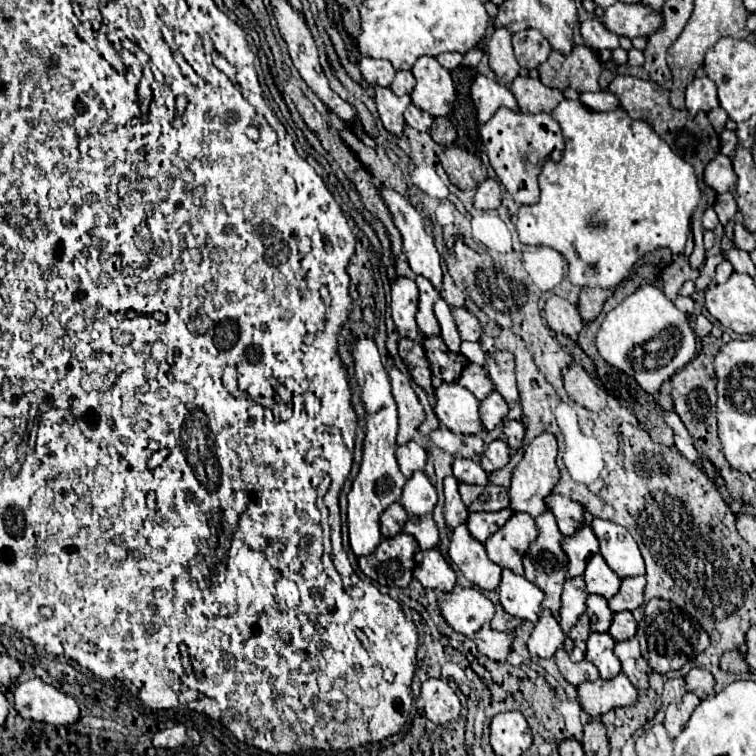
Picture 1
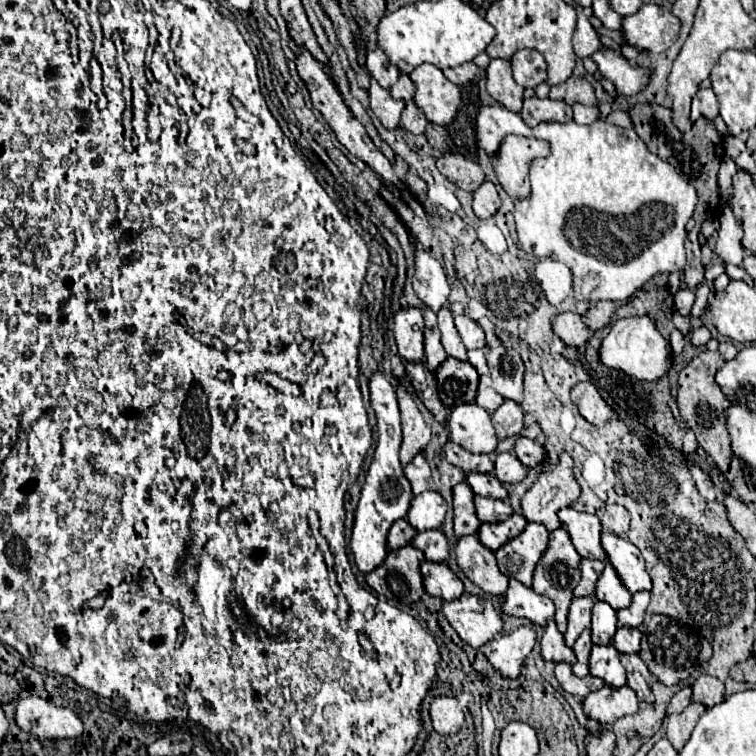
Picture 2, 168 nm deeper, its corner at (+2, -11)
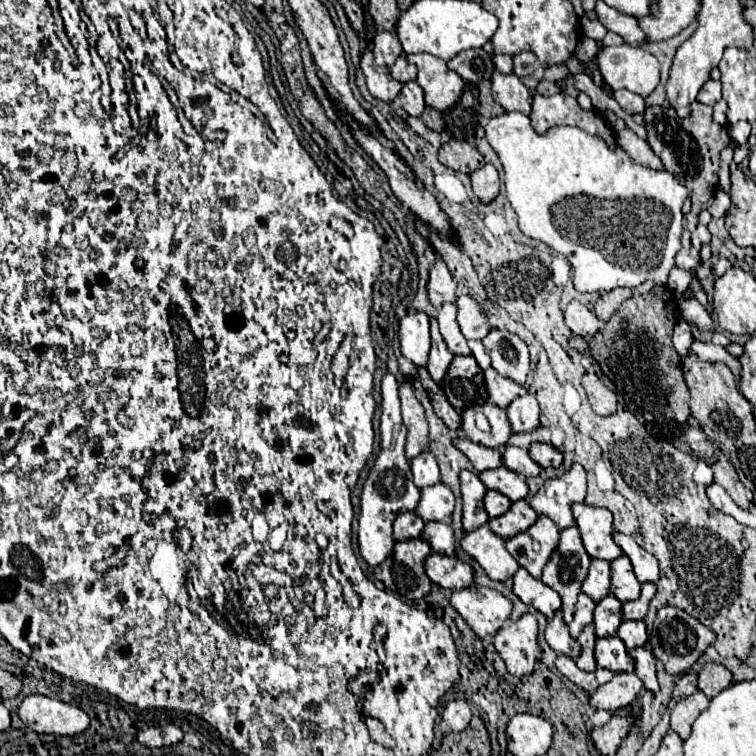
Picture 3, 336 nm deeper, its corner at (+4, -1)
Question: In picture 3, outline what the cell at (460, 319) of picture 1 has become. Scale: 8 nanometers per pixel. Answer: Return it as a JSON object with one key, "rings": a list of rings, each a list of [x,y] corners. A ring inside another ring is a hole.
{"rings":[[[460,295],[458,301],[458,323],[466,339],[484,339],[490,331],[488,319],[482,311],[482,307],[470,297],[470,295]]]}

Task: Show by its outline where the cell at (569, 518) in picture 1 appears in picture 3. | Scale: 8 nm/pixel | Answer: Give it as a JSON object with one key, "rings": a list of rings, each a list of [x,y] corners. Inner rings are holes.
{"rings":[[[576,503],[572,511],[578,523],[578,529],[582,533],[584,547],[590,557],[614,561],[622,555],[622,549],[614,543],[614,537],[612,537],[614,525],[612,525],[612,513],[608,509]]]}

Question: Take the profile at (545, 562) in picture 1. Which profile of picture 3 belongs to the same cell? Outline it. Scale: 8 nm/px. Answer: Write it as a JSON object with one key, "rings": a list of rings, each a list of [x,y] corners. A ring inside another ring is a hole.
{"rings":[[[568,527],[560,531],[560,545],[544,567],[542,581],[552,587],[562,597],[564,621],[570,623],[574,615],[574,605],[580,595],[582,581],[588,575],[590,557],[582,545],[580,531]]]}

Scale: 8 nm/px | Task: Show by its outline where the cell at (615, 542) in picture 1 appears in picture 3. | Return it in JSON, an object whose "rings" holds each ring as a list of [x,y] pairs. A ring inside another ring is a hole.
{"rings":[[[616,533],[614,535],[614,541],[622,547],[622,551],[630,557],[632,561],[632,567],[634,567],[634,573],[638,577],[640,583],[646,583],[646,581],[658,581],[658,561],[654,555],[650,555],[646,549],[642,549],[634,537],[628,537],[628,535],[622,535],[622,533]]]}

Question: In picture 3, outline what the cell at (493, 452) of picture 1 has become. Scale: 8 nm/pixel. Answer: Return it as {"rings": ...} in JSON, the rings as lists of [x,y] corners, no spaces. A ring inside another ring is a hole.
{"rings":[[[506,445],[504,453],[502,453],[502,459],[504,459],[504,465],[506,465],[508,469],[512,469],[514,473],[518,473],[518,475],[536,477],[536,475],[542,473],[542,467],[538,465],[538,469],[536,469],[536,461],[528,455],[526,449]]]}

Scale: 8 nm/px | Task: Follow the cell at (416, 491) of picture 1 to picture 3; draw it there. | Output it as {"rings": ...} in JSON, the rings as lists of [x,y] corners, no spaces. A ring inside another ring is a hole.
{"rings":[[[432,485],[422,489],[422,499],[416,509],[416,513],[428,523],[428,521],[448,521],[452,517],[456,499],[454,493],[444,485]]]}

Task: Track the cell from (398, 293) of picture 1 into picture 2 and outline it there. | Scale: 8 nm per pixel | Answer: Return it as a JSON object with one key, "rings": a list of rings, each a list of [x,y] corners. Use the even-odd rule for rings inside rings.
{"rings":[[[404,307],[394,315],[394,339],[406,361],[424,361],[424,319],[418,307]]]}

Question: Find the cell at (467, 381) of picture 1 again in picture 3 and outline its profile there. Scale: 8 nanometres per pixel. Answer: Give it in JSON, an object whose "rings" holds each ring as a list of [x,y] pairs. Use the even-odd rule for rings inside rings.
{"rings":[[[494,367],[486,369],[484,373],[484,379],[486,379],[486,387],[488,387],[488,395],[490,395],[490,401],[502,409],[506,409],[516,397],[520,395],[526,395],[526,387],[508,379],[508,377],[502,377]]]}

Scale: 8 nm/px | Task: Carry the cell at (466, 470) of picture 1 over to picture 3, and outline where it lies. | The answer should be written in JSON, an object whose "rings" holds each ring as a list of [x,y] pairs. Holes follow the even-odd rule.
{"rings":[[[500,467],[500,469],[490,469],[480,473],[480,479],[484,481],[484,485],[488,489],[500,491],[502,495],[506,495],[510,501],[520,501],[528,495],[528,485],[526,479],[520,477],[518,473],[510,471],[508,467]]]}

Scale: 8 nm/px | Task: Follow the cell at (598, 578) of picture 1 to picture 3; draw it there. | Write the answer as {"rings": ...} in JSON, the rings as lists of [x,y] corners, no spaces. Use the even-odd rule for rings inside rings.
{"rings":[[[622,555],[616,561],[612,561],[610,565],[612,565],[612,593],[622,603],[638,599],[642,583],[636,579],[630,559],[626,555]]]}

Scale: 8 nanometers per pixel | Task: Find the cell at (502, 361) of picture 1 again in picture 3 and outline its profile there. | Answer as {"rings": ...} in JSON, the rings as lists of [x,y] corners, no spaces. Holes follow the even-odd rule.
{"rings":[[[492,329],[482,339],[482,343],[488,349],[488,355],[492,359],[492,367],[498,373],[524,385],[528,369],[530,369],[528,367],[530,357],[528,357],[526,343],[518,335],[506,331],[506,329]]]}

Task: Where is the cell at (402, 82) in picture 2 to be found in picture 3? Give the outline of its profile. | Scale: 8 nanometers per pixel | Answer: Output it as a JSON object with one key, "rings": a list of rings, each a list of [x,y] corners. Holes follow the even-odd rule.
{"rings":[[[402,53],[396,59],[396,63],[390,67],[390,73],[392,73],[392,77],[396,77],[396,81],[408,83],[408,81],[416,79],[416,65],[414,63],[408,63],[406,61],[406,53]]]}

